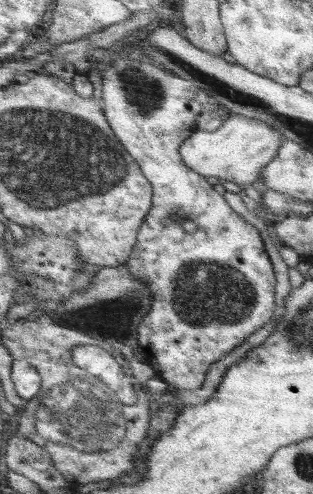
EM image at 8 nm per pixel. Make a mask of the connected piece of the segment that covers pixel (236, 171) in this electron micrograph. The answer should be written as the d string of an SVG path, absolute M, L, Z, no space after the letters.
M234 115L214 132L197 130L191 133L181 146L181 156L186 166L198 174L215 176L220 181L235 182L242 187L250 186L281 152L282 142L286 142L281 133L268 123Z

